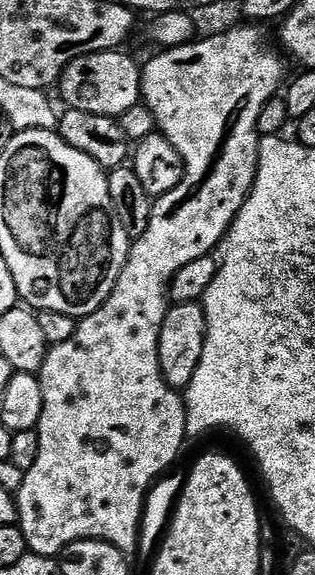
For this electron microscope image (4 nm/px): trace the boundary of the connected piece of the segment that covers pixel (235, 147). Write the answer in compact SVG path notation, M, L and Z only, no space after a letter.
M259 25L242 26L231 27L228 31L221 32L220 35L209 36L208 39L199 37L180 47L168 47L160 50L155 53L159 55L153 56L147 64L145 62L142 64L139 81L141 103L142 106L149 109L158 134L164 135L169 141L169 145L173 145L173 149L177 149L177 153L181 155L183 162L181 185L177 185L177 189L169 189L169 193L165 193L160 199L152 202L149 225L145 229L145 233L141 233L141 237L132 242L131 252L127 254L125 265L121 269L107 300L96 311L84 315L76 322L75 332L67 341L52 346L48 350L43 367L37 373L41 385L41 396L44 398L44 408L37 428L40 448L37 449L37 459L34 461L33 467L23 472L24 481L17 492L19 505L17 526L24 534L28 552L32 555L55 557L65 549L65 545L82 539L100 539L109 545L117 545L117 549L121 549L125 553L131 553L131 550L139 543L139 526L143 523L143 506L147 503L147 490L150 489L151 482L178 457L179 450L183 447L183 439L188 438L187 404L184 396L176 388L167 384L161 373L161 365L157 357L157 341L161 335L161 321L165 321L165 313L169 306L171 279L178 271L185 269L185 265L189 265L189 261L197 261L197 257L212 254L222 242L227 230L230 229L232 221L238 217L241 205L247 200L247 194L250 193L251 186L255 183L255 174L259 164L261 136L257 130L257 117L261 117L261 109L265 109L267 102L280 94L285 83L285 78L283 79L284 56L278 50L275 52L271 48L270 41L263 36L264 28Z

